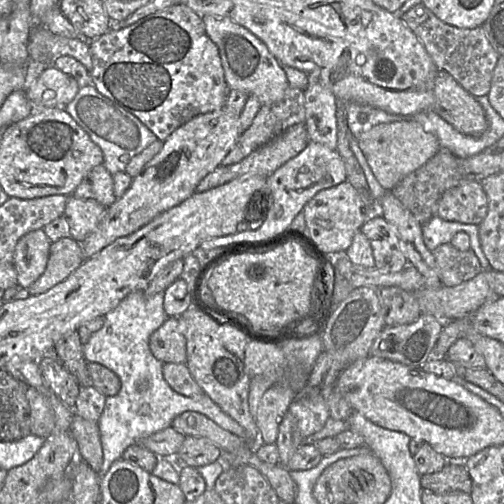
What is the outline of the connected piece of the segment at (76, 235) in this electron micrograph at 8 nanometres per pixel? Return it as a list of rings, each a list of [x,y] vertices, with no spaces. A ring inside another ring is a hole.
[[[69,195],[62,216],[67,223],[68,235],[82,243],[103,220],[105,212],[106,208],[93,199]]]

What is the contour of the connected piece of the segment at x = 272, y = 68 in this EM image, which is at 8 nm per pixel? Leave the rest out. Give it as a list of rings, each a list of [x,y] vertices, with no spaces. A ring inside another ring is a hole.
[[[206,15],[202,17],[202,20],[208,37],[218,47],[225,81],[229,89],[254,95],[261,105],[281,101],[289,83],[281,64],[266,45],[246,28],[227,18]]]

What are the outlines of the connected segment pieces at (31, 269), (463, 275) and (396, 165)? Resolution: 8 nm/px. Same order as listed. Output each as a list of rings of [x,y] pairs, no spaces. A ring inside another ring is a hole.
[[[43,228],[18,240],[13,253],[18,286],[29,288],[41,276],[48,262],[51,243]]]
[[[450,242],[437,247],[433,256],[443,286],[454,287],[477,276],[483,268],[471,249],[460,251]]]
[[[416,121],[379,124],[363,132],[358,145],[379,184],[391,191],[407,175],[423,166],[441,148],[438,139]]]

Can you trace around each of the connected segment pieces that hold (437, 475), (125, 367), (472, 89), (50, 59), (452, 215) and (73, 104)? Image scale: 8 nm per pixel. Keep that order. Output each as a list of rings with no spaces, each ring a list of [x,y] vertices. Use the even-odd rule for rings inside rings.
[[[448,461],[441,470],[421,476],[420,484],[423,491],[434,494],[472,491],[472,480],[463,461]]]
[[[143,291],[127,295],[119,305],[104,316],[104,325],[91,333],[84,325],[77,330],[83,344],[83,356],[87,362],[95,362],[113,371],[121,381],[120,391],[114,396],[106,397],[103,413],[98,421],[103,450],[103,464],[99,477],[106,475],[112,464],[121,459],[123,452],[132,444],[140,444],[147,436],[172,426],[174,418],[186,411],[200,412],[214,421],[221,428],[246,438],[245,429],[226,414],[206,393],[186,397],[174,391],[163,376],[163,364],[156,359],[149,348],[150,335],[168,318],[164,310],[164,292],[146,296]]]
[[[422,3],[410,8],[401,16],[405,25],[415,34],[439,69],[450,74],[474,97],[487,96],[492,74],[499,54],[491,46],[483,27],[457,28],[439,20]]]
[[[35,24],[32,28],[27,52],[29,60],[44,64],[53,64],[61,56],[71,56],[78,60],[90,72],[92,58],[88,40],[67,38],[53,34],[44,25]]]
[[[464,179],[441,196],[436,216],[446,221],[479,225],[487,215],[488,196],[480,179]]]
[[[91,83],[80,88],[74,99],[64,108],[100,147],[104,156],[103,165],[111,175],[124,172],[132,158],[158,140],[138,118],[100,94]]]

